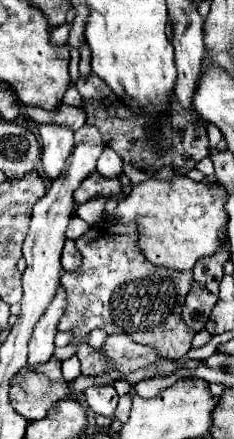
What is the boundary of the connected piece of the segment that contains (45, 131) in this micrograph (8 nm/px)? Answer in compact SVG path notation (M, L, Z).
M38 124L38 132L42 138L42 170L54 180L74 148L74 134L60 124Z

